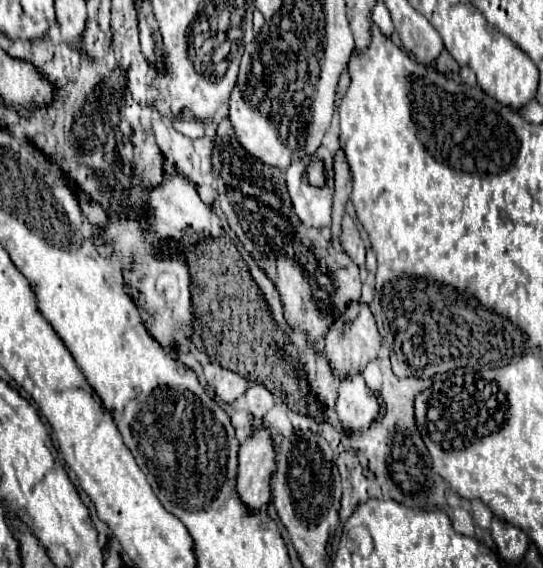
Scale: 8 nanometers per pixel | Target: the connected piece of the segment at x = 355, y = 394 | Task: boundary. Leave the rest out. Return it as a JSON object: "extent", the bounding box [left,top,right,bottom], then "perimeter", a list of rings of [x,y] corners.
{"extent":[337,375,379,433],"perimeter":[[[349,375],[339,383],[337,415],[347,433],[367,431],[379,413],[375,393],[365,385],[361,375]]]}

